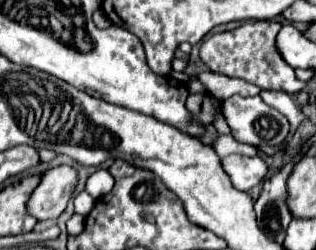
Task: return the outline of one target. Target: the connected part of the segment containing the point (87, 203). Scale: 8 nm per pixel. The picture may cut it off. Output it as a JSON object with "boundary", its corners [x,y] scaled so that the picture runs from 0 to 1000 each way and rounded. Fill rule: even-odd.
{"boundary":[[[259,764],[259,772],[247,772],[241,780],[241,796],[234,796],[234,836],[241,836],[241,852],[253,852],[253,860],[278,860],[285,844],[291,844],[291,828],[304,816],[304,800],[285,772],[272,772],[272,764]]]}

